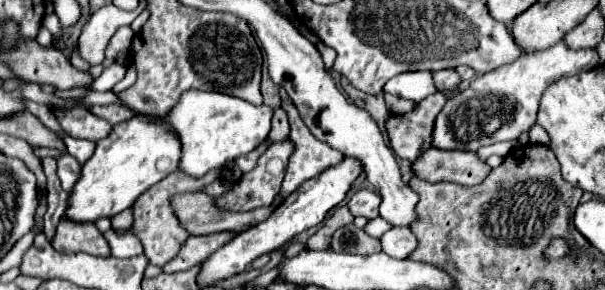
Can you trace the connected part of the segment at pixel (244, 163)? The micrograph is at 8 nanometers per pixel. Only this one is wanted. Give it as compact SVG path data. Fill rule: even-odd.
M266 139L260 146L255 148L255 150L235 159L235 164L239 166L242 173L251 171L256 166L259 156L261 156L271 144L272 142L269 139Z

